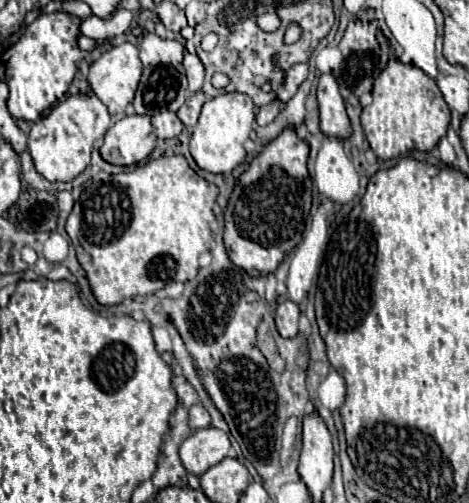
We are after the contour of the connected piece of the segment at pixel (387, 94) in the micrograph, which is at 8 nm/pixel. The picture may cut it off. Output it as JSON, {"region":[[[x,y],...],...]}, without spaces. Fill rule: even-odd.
{"region":[[[389,60],[373,84],[373,102],[363,108],[361,124],[367,142],[379,160],[391,160],[409,150],[429,152],[445,136],[451,112],[435,80],[415,64]]]}

